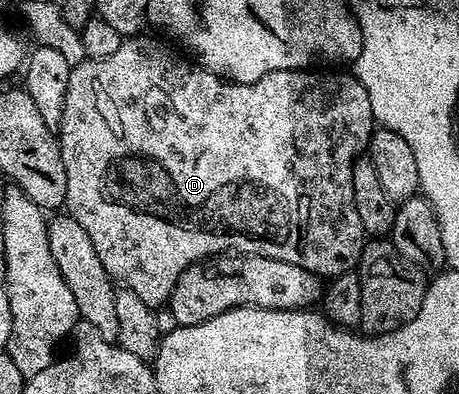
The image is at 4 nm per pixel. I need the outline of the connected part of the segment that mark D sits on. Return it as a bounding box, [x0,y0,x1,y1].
[58,37,374,308]

